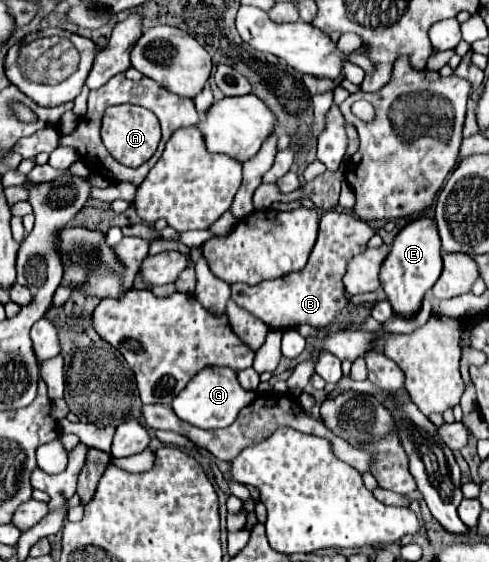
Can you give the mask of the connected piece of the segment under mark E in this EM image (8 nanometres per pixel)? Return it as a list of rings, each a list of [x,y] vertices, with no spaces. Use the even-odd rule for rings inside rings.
[[[418,217],[412,223],[406,223],[396,235],[388,257],[380,267],[380,283],[382,289],[392,303],[394,311],[400,315],[412,315],[418,311],[424,293],[432,289],[442,273],[442,255],[440,255],[440,237],[436,231],[436,223],[430,217]]]

